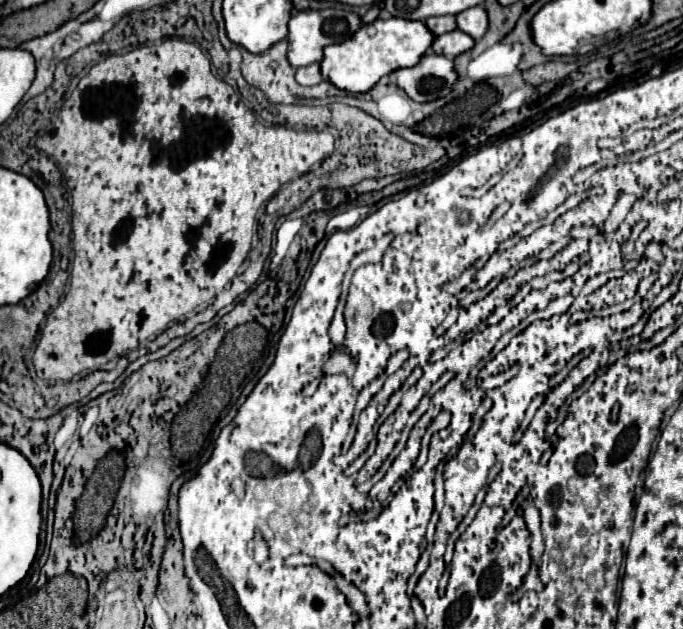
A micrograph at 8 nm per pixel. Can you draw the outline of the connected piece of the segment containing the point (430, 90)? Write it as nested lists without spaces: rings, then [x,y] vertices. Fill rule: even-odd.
[[[429,50],[419,64],[391,72],[389,80],[415,102],[431,102],[453,90],[459,82],[459,72],[453,58]]]

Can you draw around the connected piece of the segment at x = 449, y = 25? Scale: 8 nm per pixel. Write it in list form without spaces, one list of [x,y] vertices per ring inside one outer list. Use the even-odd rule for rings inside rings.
[[[435,16],[435,18],[427,18],[425,24],[429,26],[429,30],[435,36],[441,36],[445,32],[455,30],[455,16]]]

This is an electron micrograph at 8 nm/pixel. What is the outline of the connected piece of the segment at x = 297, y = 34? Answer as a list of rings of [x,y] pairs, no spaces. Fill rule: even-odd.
[[[343,6],[295,14],[289,22],[289,38],[287,38],[289,40],[289,62],[293,66],[309,66],[313,62],[319,62],[323,60],[323,48],[333,46],[333,44],[343,44],[343,40],[349,40],[361,26],[363,26],[363,16]]]

